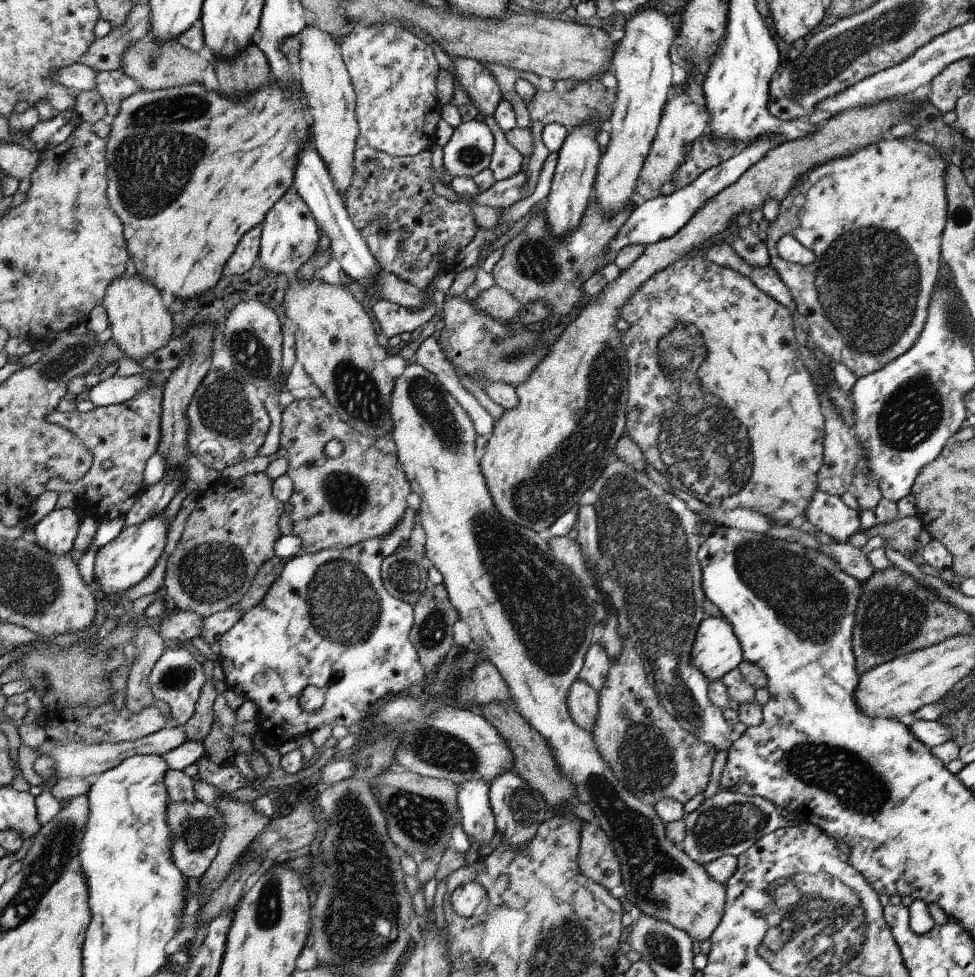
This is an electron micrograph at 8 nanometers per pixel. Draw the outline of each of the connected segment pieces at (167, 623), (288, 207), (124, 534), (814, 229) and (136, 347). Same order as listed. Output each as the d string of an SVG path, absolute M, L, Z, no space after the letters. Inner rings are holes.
M178 608L176 614L167 615L160 620L157 632L167 640L194 640L202 632L202 617L196 612Z
M291 187L289 192L269 210L261 225L262 232L258 259L263 271L268 274L273 272L292 277L302 264L308 262L308 259L316 252L316 244L322 241L310 208L298 196L294 187Z
M162 513L160 516L144 520L142 524L130 526L130 528L125 526L112 542L102 546L94 560L95 584L98 585L100 595L125 593L144 580L162 556L169 527L170 524Z
M888 136L880 139L876 144L866 146L862 150L856 150L850 156L838 158L838 164L822 166L822 168L828 168L830 172L824 174L822 178L818 178L816 184L814 184L814 178L808 178L806 174L800 176L796 180L794 188L788 192L788 196L779 203L778 218L772 224L769 224L767 228L767 240L765 243L770 255L769 266L774 268L780 280L790 290L792 300L794 300L797 311L804 320L807 332L809 333L809 339L813 342L813 346L816 346L822 354L830 356L833 364L842 362L857 379L884 368L889 362L896 360L901 354L910 350L916 340L920 338L922 330L924 330L924 324L926 324L928 316L927 308L930 304L930 296L934 292L936 278L938 278L938 272L940 272L941 240L944 226L946 226L948 208L946 180L944 180L948 163L945 156L936 147L925 141L913 139L912 137L905 139ZM784 234L792 234L804 248L810 250L813 254L813 260L810 264L804 266L803 264L788 262L780 258L780 255L777 254L777 241Z
M137 275L133 278L122 277L120 280L114 280L106 290L103 306L109 318L114 344L124 352L126 358L135 361L136 364L140 364L152 352L156 352L164 344L164 340L168 340L174 332L174 324L164 306L160 290L156 290L154 284L150 286Z

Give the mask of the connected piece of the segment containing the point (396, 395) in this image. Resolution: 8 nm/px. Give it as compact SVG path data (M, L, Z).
M413 363L406 365L406 368L401 376L395 378L394 381L394 392L392 392L392 398L390 398L390 412L393 420L394 432L392 432L390 438L395 443L394 452L397 454L397 460L399 465L402 467L403 473L406 475L407 481L410 483L411 491L416 492L420 496L420 508L417 510L417 520L422 526L426 534L425 556L430 559L433 566L438 569L438 572L444 577L444 588L448 593L450 602L454 605L460 618L468 624L470 629L470 636L472 642L479 648L482 658L488 659L496 668L498 672L502 674L504 682L510 690L510 696L512 696L513 706L516 707L517 711L528 721L530 726L533 726L542 736L544 740L550 744L552 752L554 752L554 758L556 758L556 764L562 772L562 776L570 778L576 787L576 800L585 802L592 806L594 814L596 814L596 823L606 833L606 836L612 841L616 856L619 858L622 884L625 888L625 897L633 904L640 908L641 911L646 912L654 916L656 919L666 920L672 926L678 929L686 931L692 938L696 938L700 943L710 940L710 936L714 934L716 926L720 924L722 916L724 916L724 905L726 902L725 885L716 882L710 874L708 874L705 867L693 861L689 856L684 847L677 847L666 834L665 823L658 816L655 806L646 804L642 799L636 798L632 792L628 792L620 781L614 776L612 769L608 766L608 762L602 758L600 752L594 744L594 737L588 730L582 730L570 716L568 712L568 704L566 704L566 696L568 696L568 690L572 686L572 680L578 678L578 672L582 670L584 664L584 657L592 644L592 630L596 626L596 620L594 619L594 606L595 599L589 590L580 580L577 580L577 576L571 570L568 570L564 564L561 564L559 560L556 560L550 552L550 546L548 542L545 542L545 536L536 532L535 530L528 529L518 524L513 524L510 521L504 520L500 522L500 514L498 510L494 508L493 498L488 490L486 480L481 470L481 462L478 462L475 452L475 442L477 438L477 432L474 428L474 424L470 415L466 410L460 406L459 402L438 382L438 378L431 372L428 372L426 368L422 368L420 364Z

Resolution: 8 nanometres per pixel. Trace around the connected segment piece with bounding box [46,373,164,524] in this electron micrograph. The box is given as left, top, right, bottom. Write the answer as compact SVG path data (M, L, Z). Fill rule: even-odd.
M144 373L141 376L148 382L148 390L138 392L128 402L94 407L87 413L76 409L71 412L59 412L56 409L46 418L50 424L57 424L66 427L66 430L73 431L87 450L92 452L93 465L84 478L72 483L72 493L75 494L79 503L84 504L84 514L94 518L98 524L102 520L116 519L116 514L124 516L133 508L136 500L140 500L138 496L144 490L142 472L144 472L146 460L158 450L158 444L161 442L163 388L154 384L152 380L154 374Z

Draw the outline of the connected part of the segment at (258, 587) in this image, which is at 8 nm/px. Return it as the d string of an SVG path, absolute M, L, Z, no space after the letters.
M274 556L271 560L262 564L262 566L258 568L258 574L256 574L256 578L254 578L252 584L250 584L248 592L244 594L242 600L240 600L236 606L233 606L233 608L242 610L242 612L245 613L257 604L260 604L264 595L268 592L272 581L282 574L282 570L284 570L284 566L286 566L288 560L290 560L290 558Z

